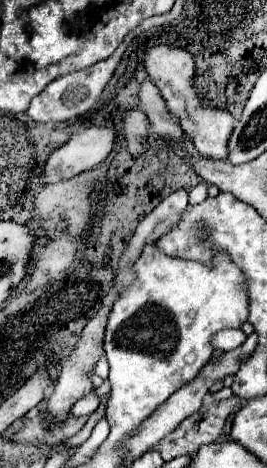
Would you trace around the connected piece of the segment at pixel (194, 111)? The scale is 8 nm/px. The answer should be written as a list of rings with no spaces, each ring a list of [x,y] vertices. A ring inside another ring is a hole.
[[[154,46],[148,50],[144,58],[144,66],[148,70],[148,76],[154,80],[154,84],[160,88],[164,100],[168,102],[168,108],[174,116],[178,116],[182,128],[186,130],[188,138],[194,142],[196,150],[206,158],[228,158],[228,138],[234,128],[234,118],[228,110],[210,106],[204,102],[200,90],[194,86],[194,74],[196,64],[194,56],[188,54],[182,48],[170,48],[170,46]],[[188,64],[188,66],[186,66]]]

